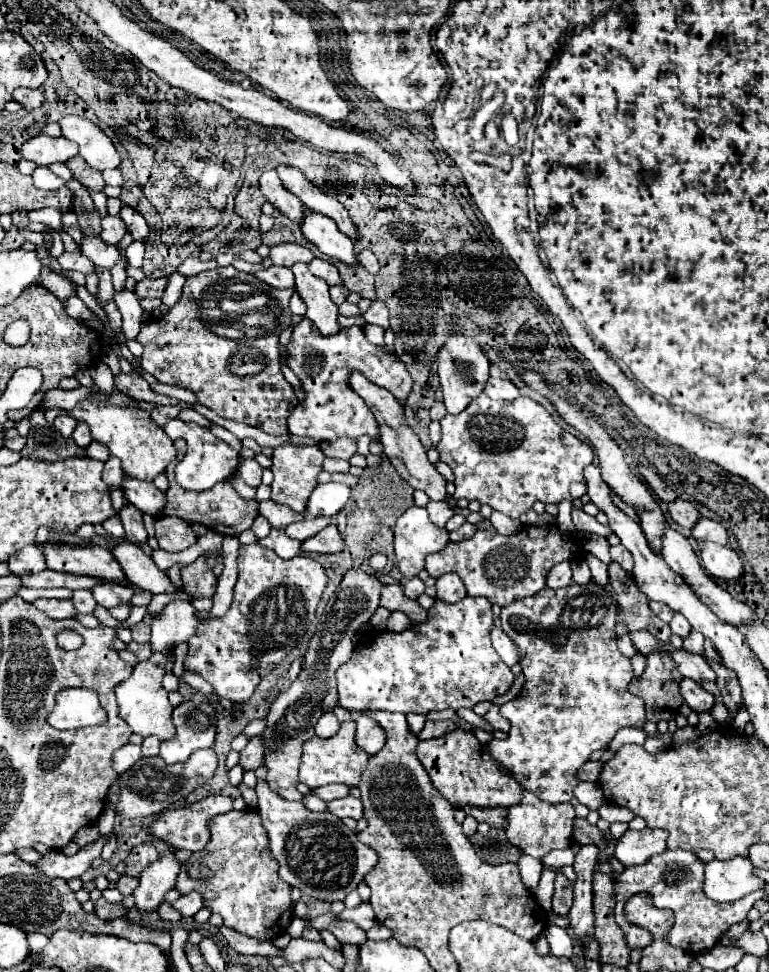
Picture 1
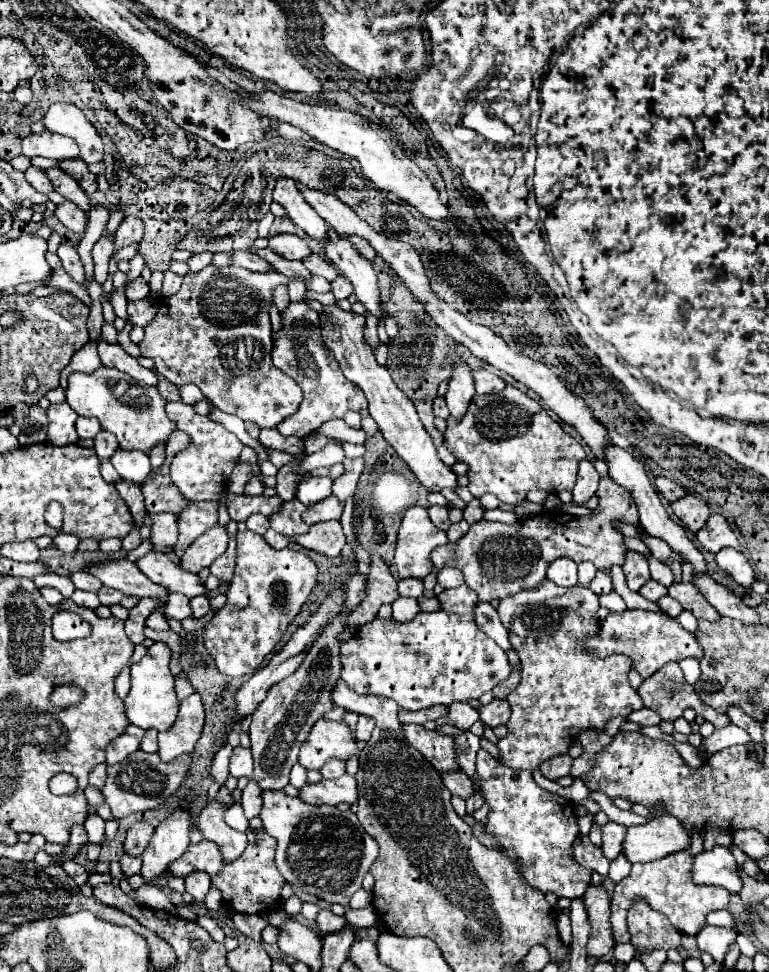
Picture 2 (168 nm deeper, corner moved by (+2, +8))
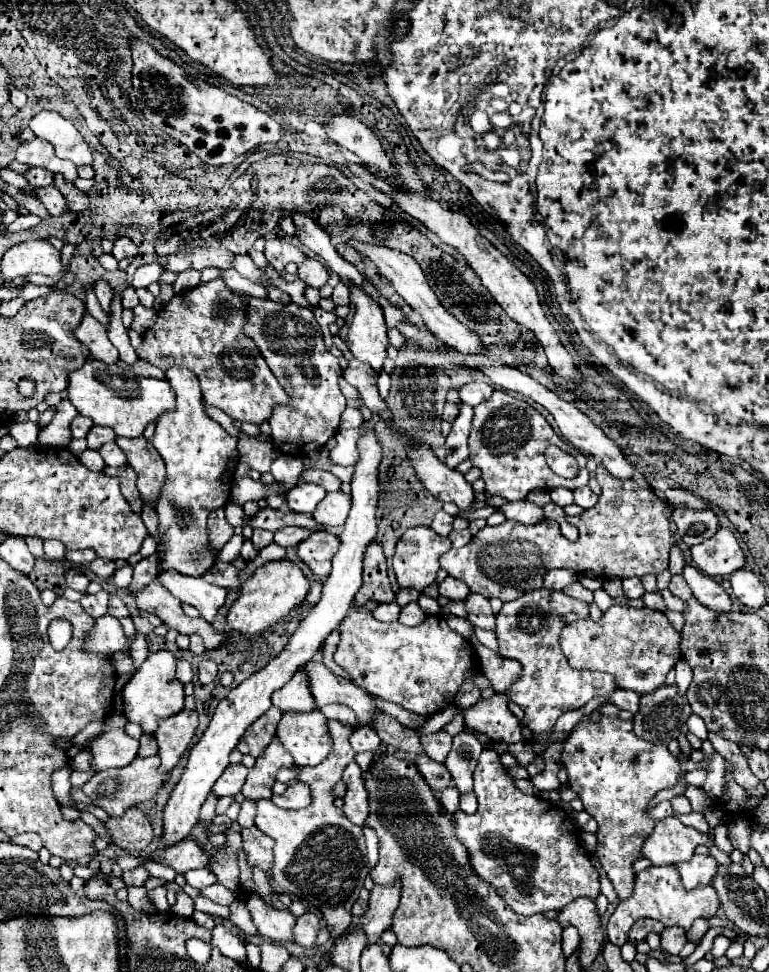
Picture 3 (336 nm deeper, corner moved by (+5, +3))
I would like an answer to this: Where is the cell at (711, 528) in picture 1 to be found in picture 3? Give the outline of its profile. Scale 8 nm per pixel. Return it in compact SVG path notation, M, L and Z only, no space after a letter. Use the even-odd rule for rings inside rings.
M721 527L713 539L701 543L691 549L691 557L697 569L711 577L729 577L733 571L745 567L745 553L737 541L737 537Z

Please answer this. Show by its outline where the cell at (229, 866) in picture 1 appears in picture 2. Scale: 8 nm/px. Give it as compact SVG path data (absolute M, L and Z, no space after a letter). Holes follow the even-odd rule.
M258 816L250 820L246 836L248 836L248 846L246 846L244 854L240 858L236 858L234 862L224 862L222 852L216 846L216 842L204 840L198 844L190 844L186 854L170 866L170 874L186 878L188 874L192 874L196 870L206 872L212 880L212 888L216 888L222 894L224 906L228 906L232 912L240 912L240 914L272 912L272 910L280 908L280 904L282 904L280 890L284 886L284 878L280 878L280 872L276 870L276 864L274 864L276 840L266 834L262 820Z

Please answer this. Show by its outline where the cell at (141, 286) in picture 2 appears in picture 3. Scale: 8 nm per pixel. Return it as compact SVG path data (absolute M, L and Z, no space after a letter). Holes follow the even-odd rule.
M127 287L127 289L121 293L121 305L123 305L123 309L133 309L133 307L139 305L139 299L137 299L133 287Z

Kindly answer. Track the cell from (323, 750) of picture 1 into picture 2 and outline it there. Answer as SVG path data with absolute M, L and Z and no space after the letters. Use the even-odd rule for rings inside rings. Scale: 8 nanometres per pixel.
M320 718L310 730L308 740L300 746L298 762L306 770L320 770L328 760L348 760L360 754L360 746L346 722L330 722Z

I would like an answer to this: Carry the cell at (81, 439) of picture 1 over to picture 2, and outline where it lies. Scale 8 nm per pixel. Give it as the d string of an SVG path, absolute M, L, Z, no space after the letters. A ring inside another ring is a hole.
M78 418L76 430L80 438L96 438L96 434L100 432L100 422L96 422L96 418Z

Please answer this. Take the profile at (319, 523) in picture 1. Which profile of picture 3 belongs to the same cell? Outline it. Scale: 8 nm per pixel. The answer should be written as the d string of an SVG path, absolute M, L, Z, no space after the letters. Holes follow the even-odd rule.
M339 489L339 491L325 495L325 499L313 511L313 517L321 525L337 527L337 525L345 523L347 515L349 515L349 507L351 507L351 495L347 495Z

